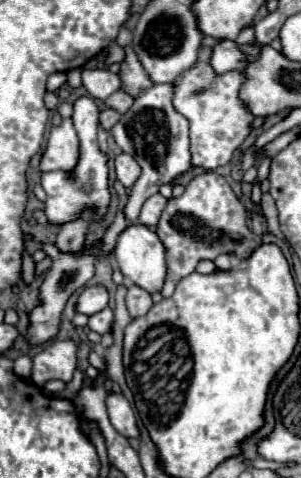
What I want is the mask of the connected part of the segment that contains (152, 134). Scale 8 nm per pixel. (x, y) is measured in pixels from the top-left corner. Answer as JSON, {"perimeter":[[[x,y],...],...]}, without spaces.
{"perimeter":[[[173,83],[153,85],[151,89],[143,91],[133,103],[133,107],[121,117],[121,121],[113,125],[111,133],[115,135],[115,141],[121,151],[129,153],[141,165],[141,175],[131,187],[129,199],[123,207],[127,221],[135,221],[147,197],[155,195],[163,183],[171,183],[175,177],[179,177],[191,167],[189,121],[185,121],[185,117],[181,117],[181,113],[173,109]]]}

